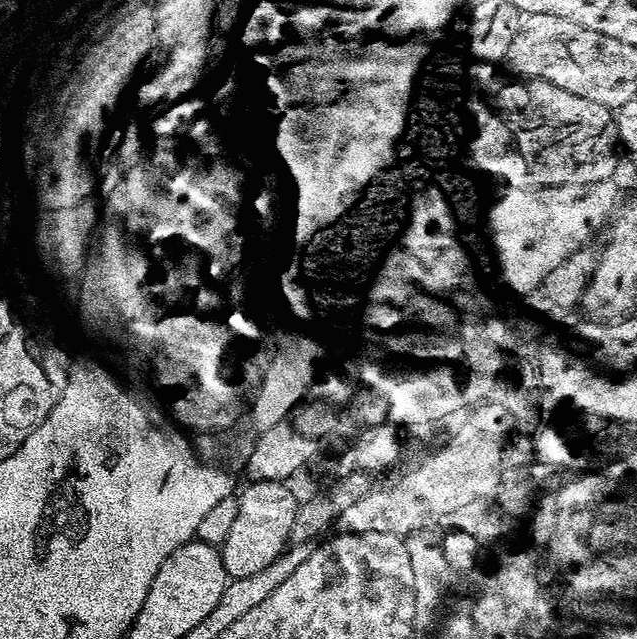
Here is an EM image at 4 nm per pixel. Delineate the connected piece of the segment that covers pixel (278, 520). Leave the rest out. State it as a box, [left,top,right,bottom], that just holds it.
[221,481,299,578]

